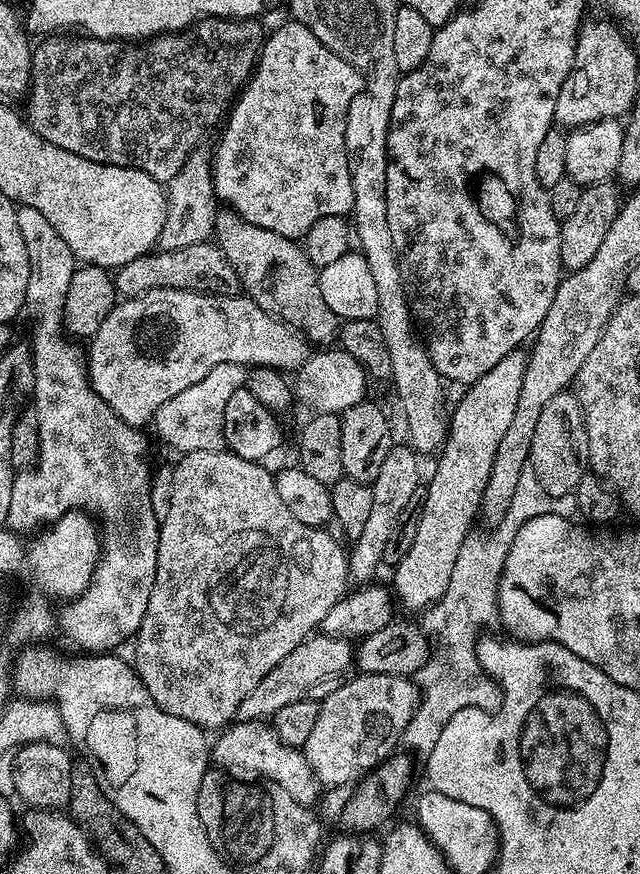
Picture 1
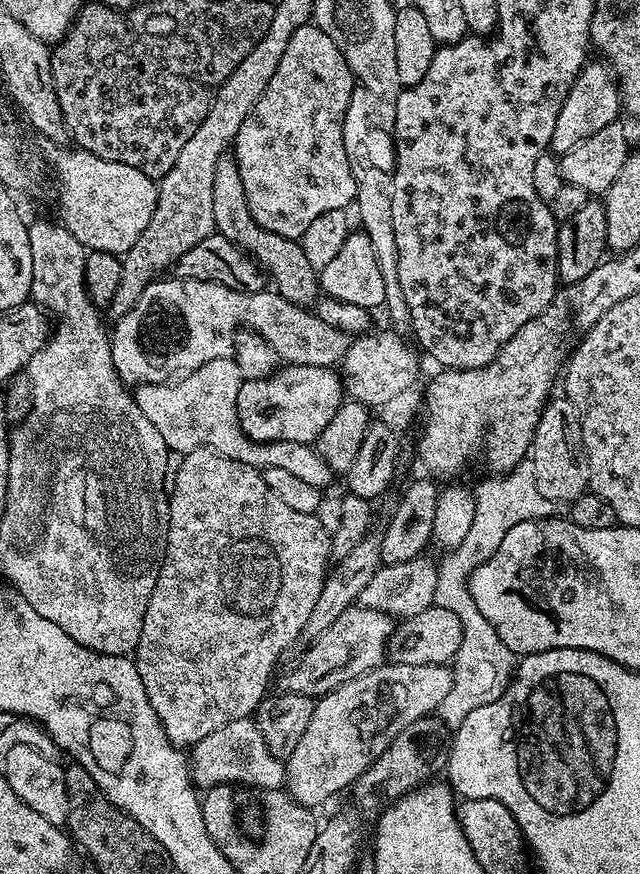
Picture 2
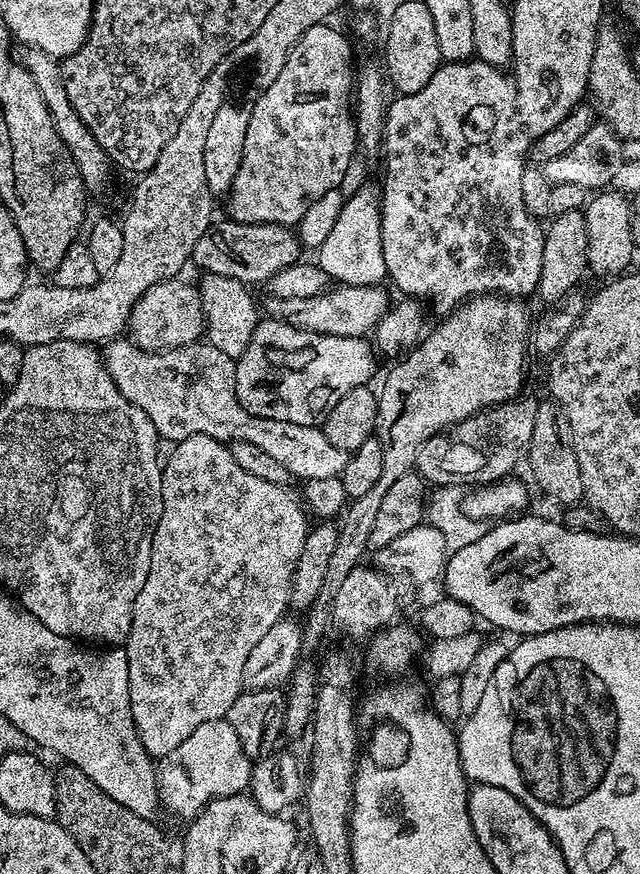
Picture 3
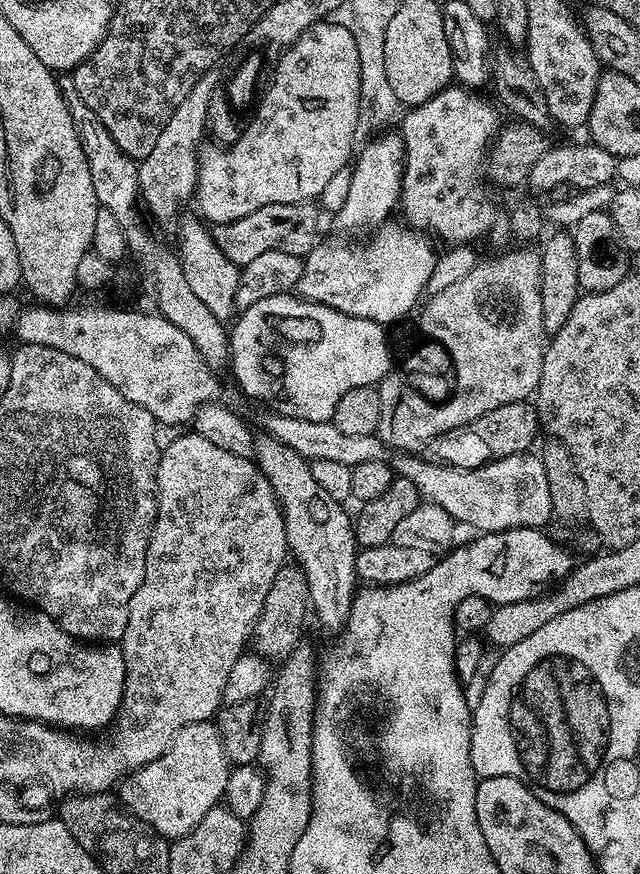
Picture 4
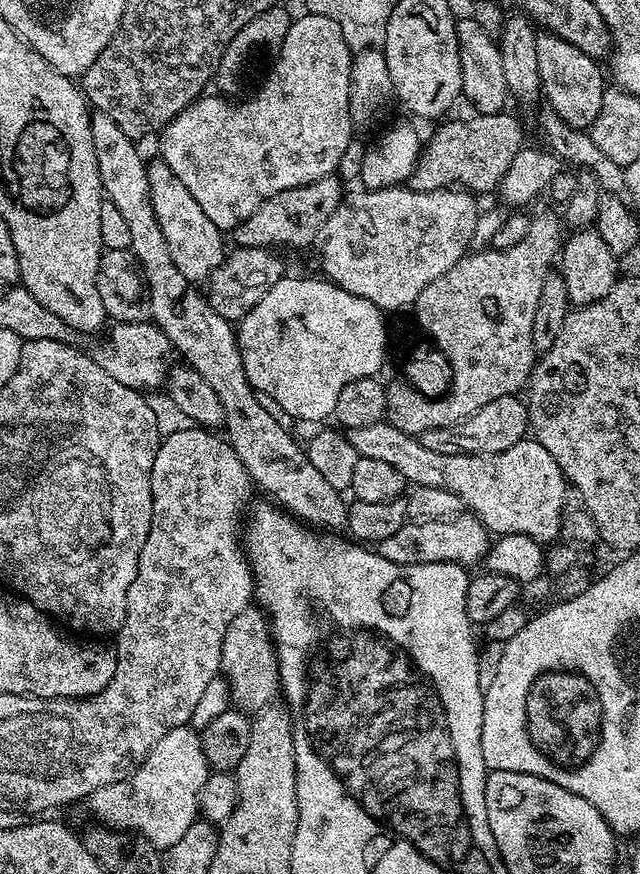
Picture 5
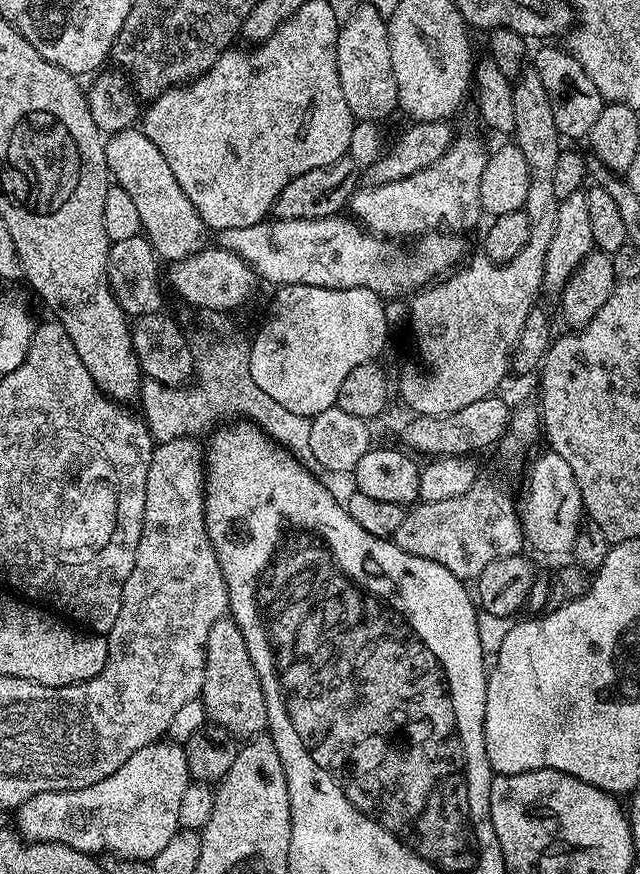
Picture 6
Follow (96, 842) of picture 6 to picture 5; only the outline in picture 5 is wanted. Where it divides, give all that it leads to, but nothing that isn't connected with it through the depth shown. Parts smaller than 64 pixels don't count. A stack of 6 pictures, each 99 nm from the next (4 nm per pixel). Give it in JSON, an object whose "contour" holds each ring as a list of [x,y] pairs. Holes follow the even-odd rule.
{"contour":[[[191,726],[170,730],[131,771],[110,786],[94,790],[86,800],[89,810],[105,829],[139,834],[157,850],[174,846],[197,820],[200,792],[210,775],[200,737],[201,733]]]}

